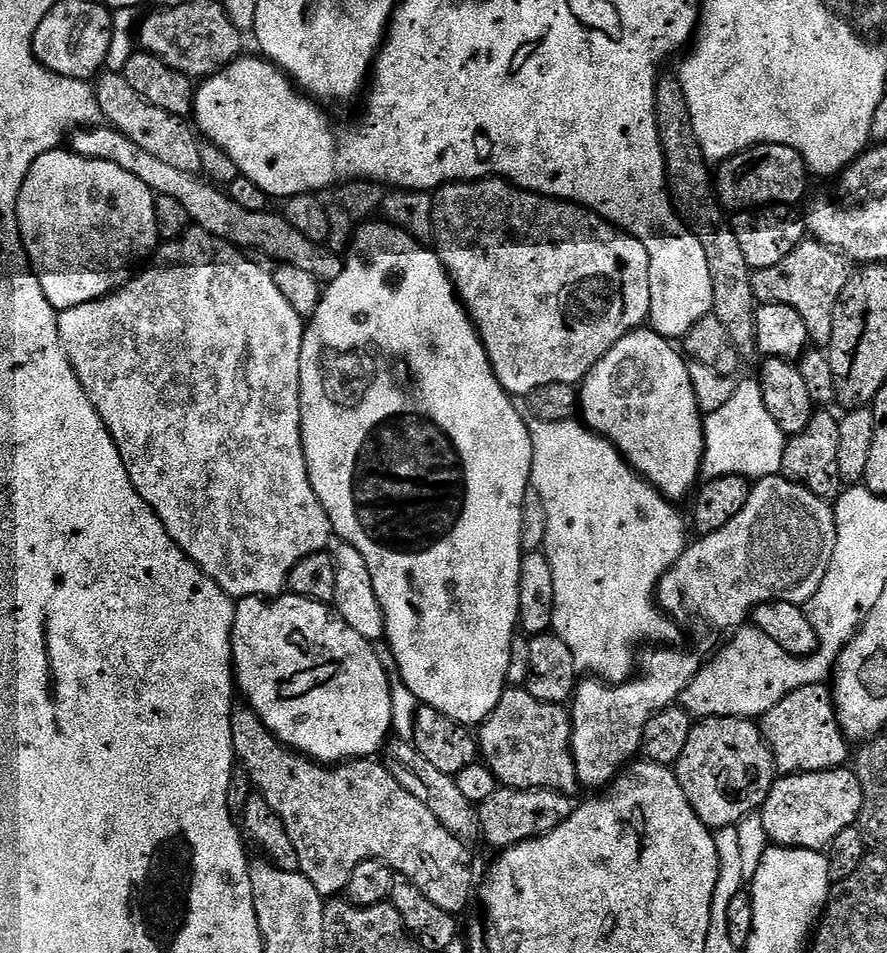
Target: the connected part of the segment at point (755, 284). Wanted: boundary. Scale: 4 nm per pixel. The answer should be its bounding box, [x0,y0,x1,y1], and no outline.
[751,238,853,346]

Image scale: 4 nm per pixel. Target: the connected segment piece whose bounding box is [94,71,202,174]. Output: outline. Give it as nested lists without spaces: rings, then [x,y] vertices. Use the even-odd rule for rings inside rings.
[[[105,71],[95,81],[94,91],[103,119],[117,132],[130,138],[134,146],[142,146],[146,154],[158,158],[158,162],[166,162],[166,166],[175,166],[178,170],[193,174],[201,171],[201,141],[196,140],[197,133],[185,117],[167,113],[166,110],[145,101],[122,74]]]

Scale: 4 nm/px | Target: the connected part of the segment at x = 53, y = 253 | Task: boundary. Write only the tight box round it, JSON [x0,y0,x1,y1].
[16,147,158,313]

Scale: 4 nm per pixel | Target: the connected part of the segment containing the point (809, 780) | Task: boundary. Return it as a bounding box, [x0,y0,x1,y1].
[758,766,863,850]

